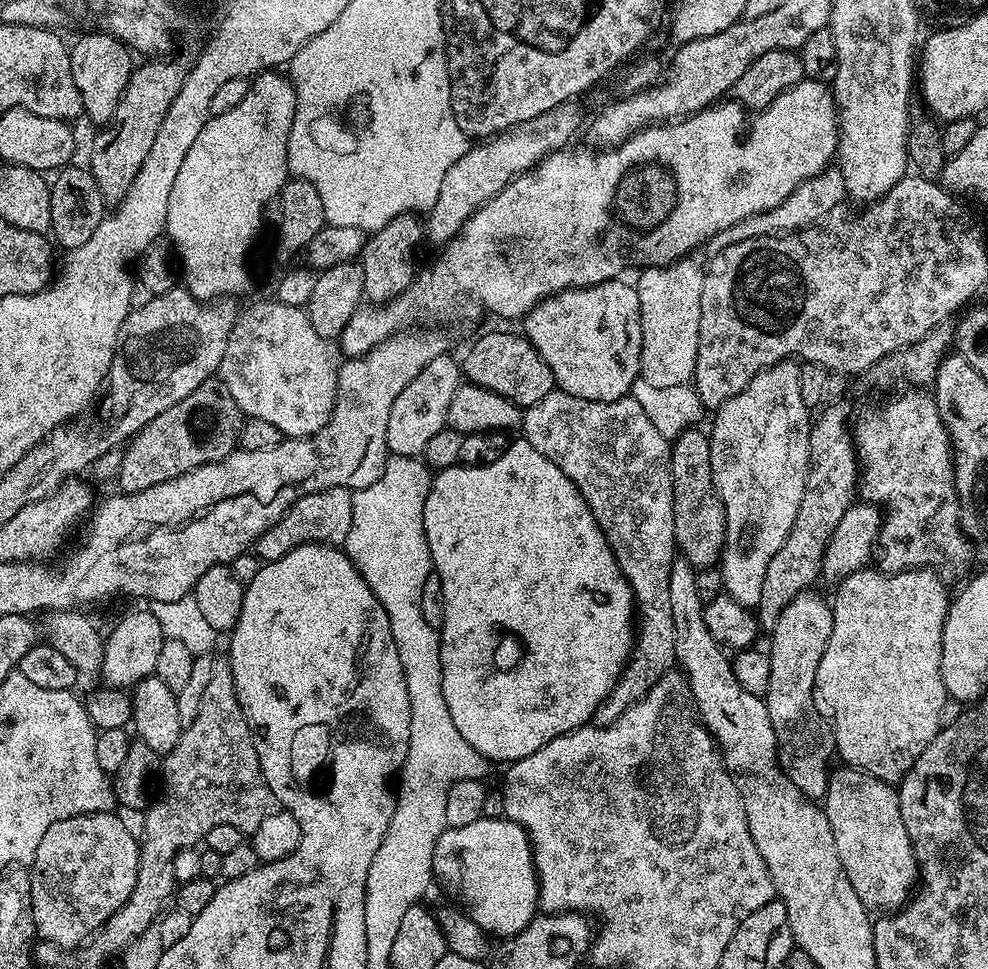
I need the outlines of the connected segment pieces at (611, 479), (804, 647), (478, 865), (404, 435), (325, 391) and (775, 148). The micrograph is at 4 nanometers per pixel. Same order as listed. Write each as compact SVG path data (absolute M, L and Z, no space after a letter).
M554 390L550 394L546 394L546 398L542 398L542 402L538 402L534 406L523 409L524 416L524 432L523 439L530 442L530 446L534 446L534 450L538 450L538 454L542 454L546 458L550 458L550 462L554 462L554 466L558 466L562 470L562 474L566 474L566 478L570 478L570 482L574 482L574 486L578 486L578 490L582 494L584 503L590 506L590 510L594 514L594 518L598 522L598 526L602 530L602 534L606 538L606 542L611 546L614 558L618 562L618 566L622 570L622 574L626 578L628 585L632 587L632 599L634 601L634 612L638 617L638 627L634 632L634 643L632 646L632 655L624 669L620 672L620 677L616 679L616 685L606 694L606 698L596 708L594 717L597 725L603 726L612 724L625 712L631 704L641 700L652 685L673 667L676 658L676 647L674 646L674 614L670 614L670 566L675 562L678 549L676 547L676 539L674 538L674 486L672 485L672 445L666 438L662 438L662 434L658 434L658 429L651 424L650 418L646 418L646 410L642 410L642 406L638 406L638 402L631 394L611 400L610 402L598 402L597 400L587 400L586 398L578 398L569 392L561 392Z
M809 590L798 594L789 604L782 610L782 614L778 618L778 622L770 630L772 636L772 645L766 648L768 657L770 658L770 686L768 692L762 697L765 704L770 710L770 722L774 726L774 734L776 735L776 757L780 759L780 769L790 778L790 782L794 782L794 786L798 786L798 790L802 790L802 794L807 796L809 800L817 802L823 801L824 795L828 793L828 777L830 775L830 767L828 763L834 760L834 749L836 739L832 737L832 727L827 720L822 718L822 714L818 714L818 710L814 706L814 674L818 674L818 662L822 662L822 654L826 650L826 646L830 642L830 634L832 633L832 610L820 596L815 596L815 591Z
M484 816L479 820L470 822L466 826L457 828L445 827L443 834L438 838L434 846L434 858L432 859L432 875L437 885L441 884L450 895L453 896L455 903L464 911L470 919L480 927L489 937L507 938L516 936L522 929L532 921L532 917L537 915L538 901L540 899L540 889L536 886L536 867L532 861L532 843L528 840L528 833L522 826L518 826L513 820L507 818L497 818L494 816Z
M445 354L434 358L394 398L394 407L390 409L390 426L386 426L386 442L388 451L394 456L413 456L419 457L424 451L426 442L434 438L448 423L448 411L450 410L450 398L454 398L454 390L462 382L462 368L459 363L451 360L451 355Z
M269 298L239 313L228 339L226 354L222 354L218 376L230 390L234 402L238 402L245 417L262 418L262 422L278 426L284 438L313 436L327 426L336 404L338 364L332 361L332 352L328 348L331 348L329 341L324 340L318 330L314 330L304 308L286 306L278 299Z
M807 78L799 80L795 86L788 92L778 94L769 108L761 108L755 113L756 117L752 120L752 125L748 128L748 137L740 140L740 131L744 128L745 109L739 103L724 104L717 102L704 108L701 112L695 112L693 116L685 116L683 120L674 120L662 124L653 124L643 128L641 132L635 132L629 140L622 142L617 148L605 148L600 151L589 150L587 147L576 148L569 146L561 148L559 152L552 152L541 160L531 172L524 172L517 180L511 182L490 202L486 202L480 209L464 223L462 230L457 234L449 244L443 245L440 257L432 264L432 269L421 278L420 284L412 288L400 301L392 300L385 308L367 308L361 306L356 309L356 313L350 318L346 330L342 330L338 347L348 358L364 356L370 350L374 350L382 342L386 342L390 337L397 335L401 331L403 324L408 324L411 320L429 320L429 325L436 326L439 320L452 320L455 316L460 316L465 312L468 316L476 316L480 308L484 312L493 312L496 316L501 316L504 320L519 321L535 304L540 304L547 296L556 296L568 288L585 288L601 284L607 280L614 280L625 275L627 268L636 268L643 270L645 268L662 268L667 264L674 264L683 261L691 254L695 248L703 246L707 240L719 237L726 230L738 222L742 222L751 216L757 216L763 212L769 212L774 206L778 206L786 197L791 194L803 180L809 180L811 176L817 176L820 172L833 163L836 156L836 146L838 143L838 109L836 100L832 96L831 87L817 80Z

